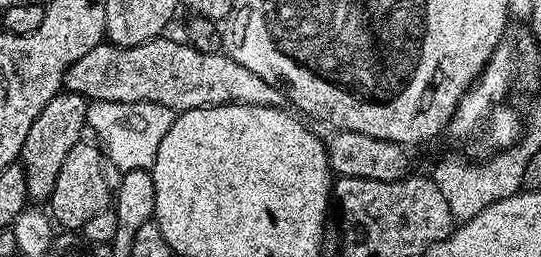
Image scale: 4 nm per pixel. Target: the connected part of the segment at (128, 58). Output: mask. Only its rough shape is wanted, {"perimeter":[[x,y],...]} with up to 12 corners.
{"perimeter":[[166,37],[101,42],[63,89],[174,112],[285,105],[277,87]]}

